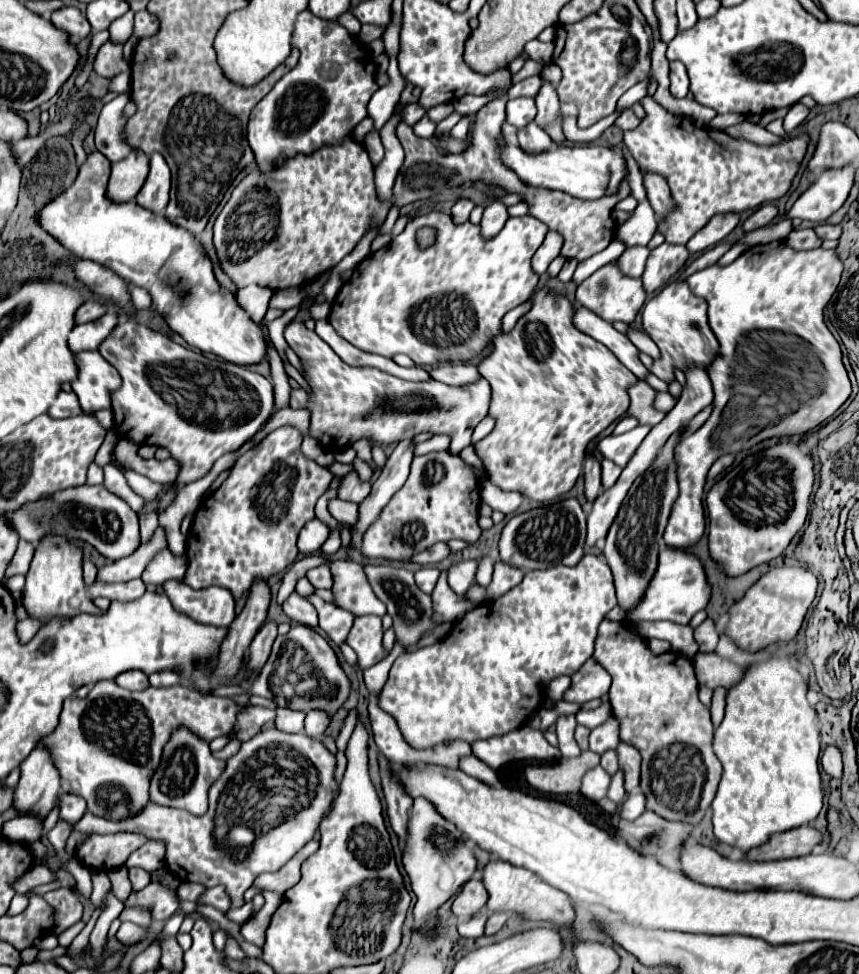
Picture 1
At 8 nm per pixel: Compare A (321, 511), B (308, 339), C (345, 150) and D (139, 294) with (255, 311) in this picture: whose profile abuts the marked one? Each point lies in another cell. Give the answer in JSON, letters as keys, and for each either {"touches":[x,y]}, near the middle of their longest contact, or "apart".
{"A":"apart","B":"apart","C":{"touches":[257,284]},"D":"apart"}

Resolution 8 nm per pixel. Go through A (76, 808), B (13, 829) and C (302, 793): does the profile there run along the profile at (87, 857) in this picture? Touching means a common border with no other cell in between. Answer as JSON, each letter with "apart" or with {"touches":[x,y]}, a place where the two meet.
{"A":"apart","B":"apart","C":{"touches":[122,830]}}

